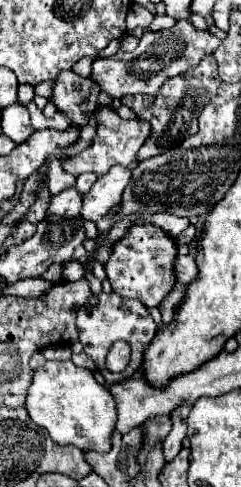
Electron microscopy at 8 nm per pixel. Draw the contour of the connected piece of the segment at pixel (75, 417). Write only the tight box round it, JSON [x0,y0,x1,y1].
[26,362,116,452]

